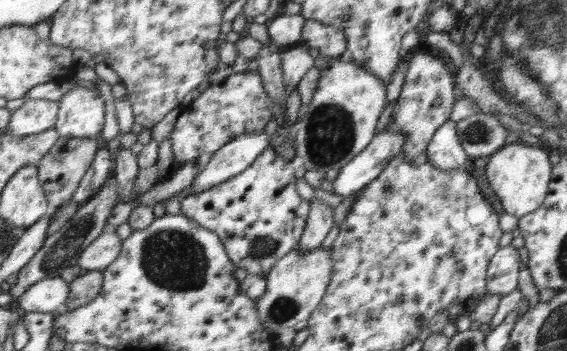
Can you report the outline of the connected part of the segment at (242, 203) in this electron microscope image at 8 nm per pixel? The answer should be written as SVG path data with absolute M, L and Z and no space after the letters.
M270 146L241 174L207 191L191 193L190 197L183 198L181 203L181 214L218 233L236 267L245 269L248 275L265 275L265 277L278 261L289 254L301 241L310 215L309 201L297 195L291 161L279 157Z

